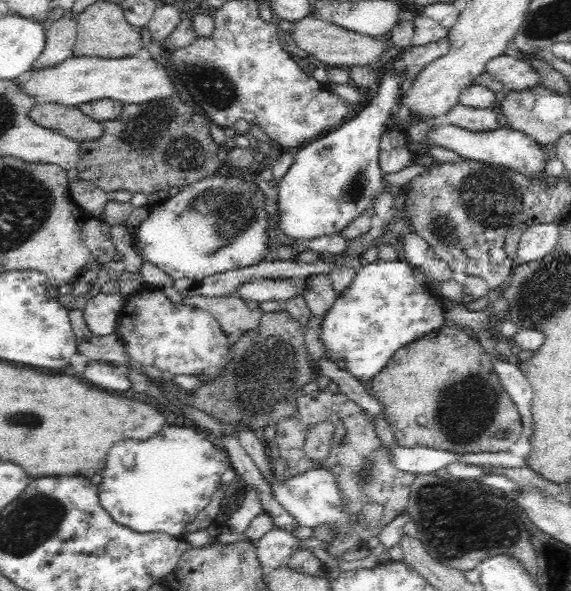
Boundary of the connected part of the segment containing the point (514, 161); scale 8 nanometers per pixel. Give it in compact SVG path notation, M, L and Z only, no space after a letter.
M438 123L434 130L430 132L428 143L434 143L436 146L453 150L460 158L487 162L487 164L515 170L515 172L523 174L526 178L536 178L542 172L542 164L544 164L544 152L542 152L536 141L522 132L506 127L474 132L453 125Z

